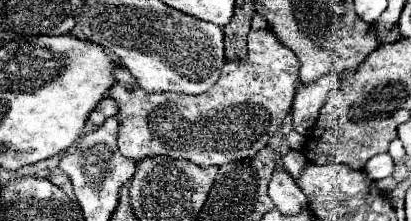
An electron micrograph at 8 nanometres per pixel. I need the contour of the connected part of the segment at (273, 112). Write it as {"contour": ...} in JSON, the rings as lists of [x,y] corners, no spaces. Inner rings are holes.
{"contour":[[[269,28],[251,30],[247,36],[247,56],[243,60],[227,60],[215,86],[197,96],[147,94],[139,88],[133,74],[117,64],[115,86],[109,96],[119,104],[119,150],[137,162],[163,154],[191,160],[203,168],[249,158],[267,146],[287,116],[299,86],[297,74],[297,56]]]}

